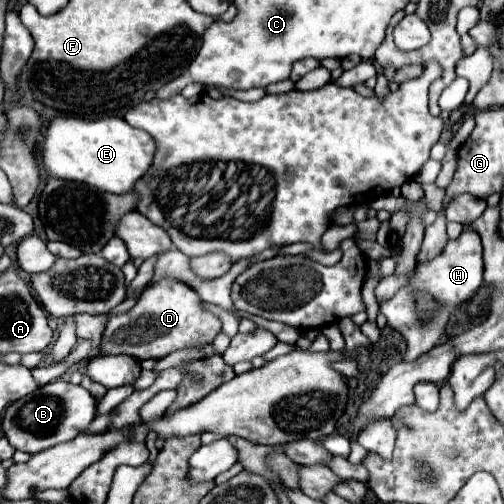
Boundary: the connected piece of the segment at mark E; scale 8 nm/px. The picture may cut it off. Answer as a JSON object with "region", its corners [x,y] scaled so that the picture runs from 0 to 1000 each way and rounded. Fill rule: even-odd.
{"region":[[[208,230],[192,238],[109,234],[97,242],[89,278],[77,286],[77,298],[85,313],[85,333],[97,349],[169,361],[177,369],[188,369],[192,377],[208,377],[220,385],[248,385],[248,381],[260,381],[268,373],[268,361],[280,357],[300,333],[304,310],[308,310],[308,278],[288,258],[264,254],[244,234],[232,234],[232,230]]]}

